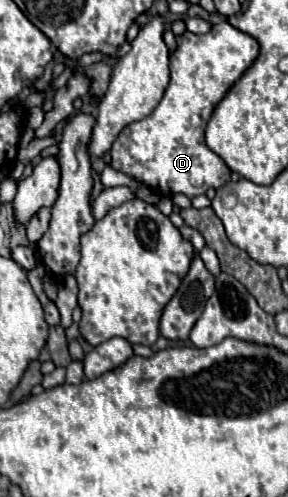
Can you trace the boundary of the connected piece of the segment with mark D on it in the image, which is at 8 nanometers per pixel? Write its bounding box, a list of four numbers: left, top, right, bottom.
[110,22,258,198]

